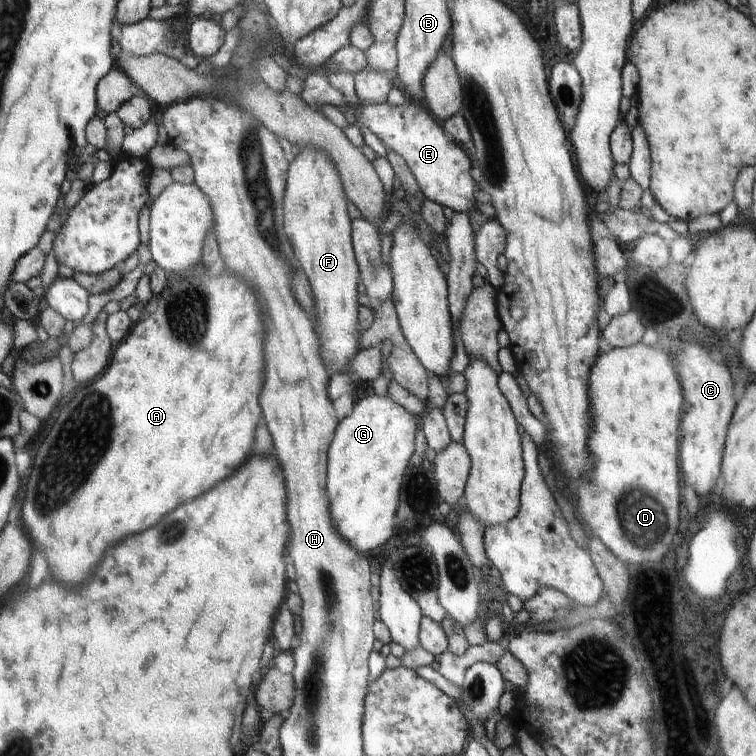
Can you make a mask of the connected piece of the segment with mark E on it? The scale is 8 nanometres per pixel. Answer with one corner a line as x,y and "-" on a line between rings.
387,101
382,104
360,102
356,110
356,115
351,111
350,120
368,128
374,136
382,140
387,150
392,150
404,158
425,198
442,206
450,206
454,212
468,214
472,228
476,231
485,218
481,216
474,200
470,160
460,146
446,138
442,128
422,110
422,107
414,102
399,106
390,105

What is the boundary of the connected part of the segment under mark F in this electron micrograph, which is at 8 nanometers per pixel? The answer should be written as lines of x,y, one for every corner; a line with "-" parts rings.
302,148
290,163
289,178
286,183
285,198
285,234
294,247
296,258
300,263
300,270
305,273
314,294
316,302
316,322
320,326
320,340
322,340
322,360
326,366
338,373
348,371
350,362
358,352
358,280
361,270
356,266
353,240
350,240
350,218
346,214
346,200
342,192
342,180
338,176
338,168
334,160
330,160
324,152
316,148

